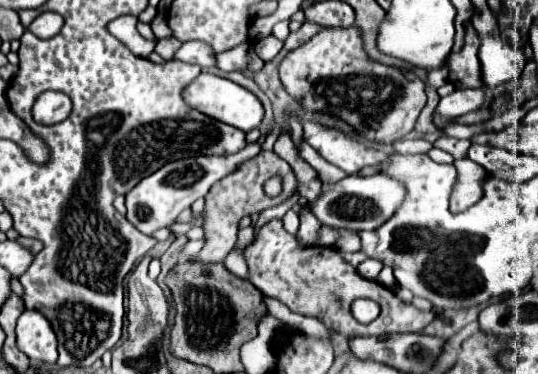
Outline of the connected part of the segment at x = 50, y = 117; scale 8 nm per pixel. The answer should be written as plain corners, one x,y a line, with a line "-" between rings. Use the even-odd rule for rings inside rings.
46,91
34,103
34,121
42,125
54,125
64,121
72,111
72,101
60,91

